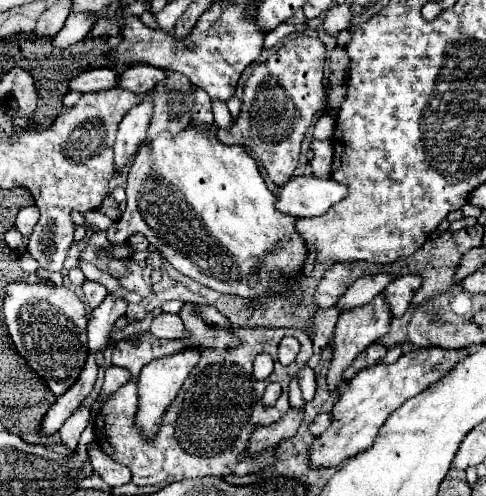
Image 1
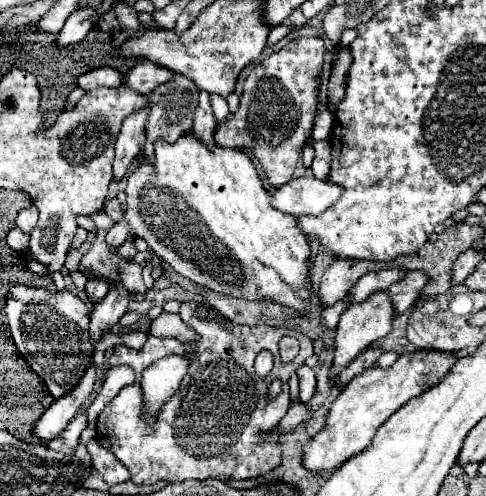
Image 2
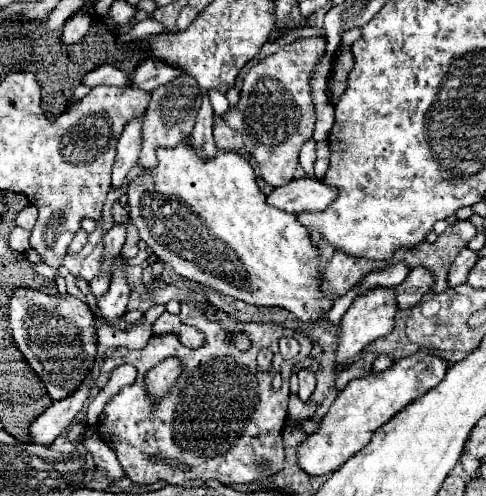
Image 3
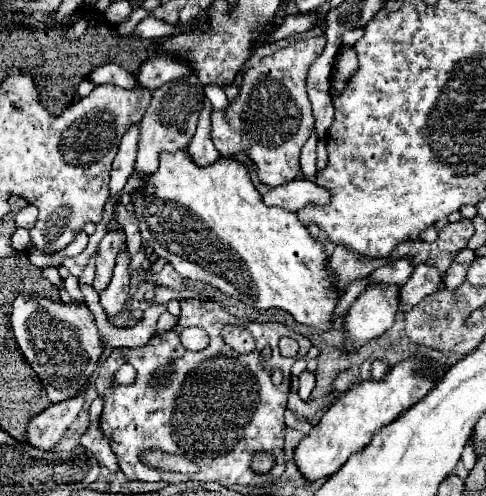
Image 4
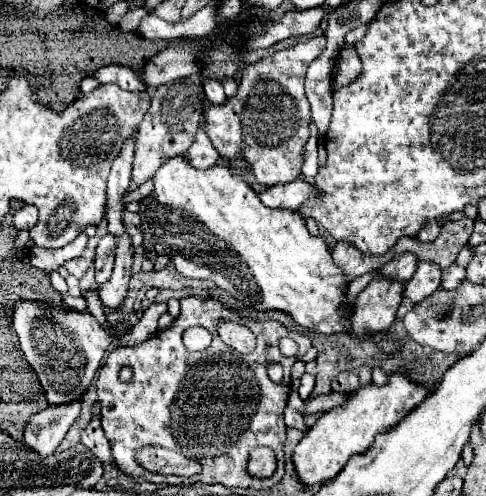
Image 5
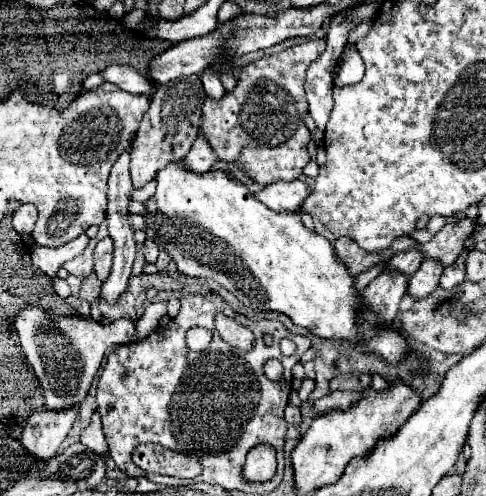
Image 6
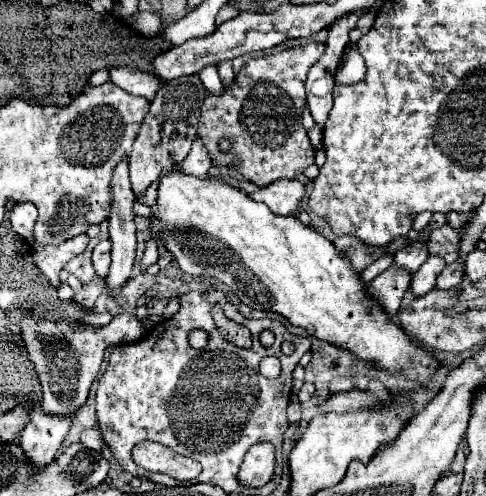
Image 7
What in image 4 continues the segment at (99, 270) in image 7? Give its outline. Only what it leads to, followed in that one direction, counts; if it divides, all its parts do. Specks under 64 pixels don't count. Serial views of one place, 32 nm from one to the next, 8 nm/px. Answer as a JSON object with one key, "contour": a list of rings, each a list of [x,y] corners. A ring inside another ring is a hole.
{"contour":[[[110,230],[104,234],[102,242],[100,242],[100,248],[98,248],[98,258],[96,258],[96,278],[92,282],[92,288],[100,294],[108,282],[110,282],[110,276],[112,276],[112,270],[114,270],[114,260],[118,256],[118,250],[120,250],[120,244],[124,242],[124,230]]]}

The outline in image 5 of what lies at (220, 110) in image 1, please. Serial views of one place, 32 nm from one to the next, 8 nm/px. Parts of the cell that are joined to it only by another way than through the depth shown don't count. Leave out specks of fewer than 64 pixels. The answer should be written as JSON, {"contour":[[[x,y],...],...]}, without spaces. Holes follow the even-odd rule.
{"contour":[[[204,80],[204,92],[206,92],[206,98],[214,104],[214,106],[222,106],[226,102],[226,94],[224,94],[224,88],[220,82],[216,80]]]}

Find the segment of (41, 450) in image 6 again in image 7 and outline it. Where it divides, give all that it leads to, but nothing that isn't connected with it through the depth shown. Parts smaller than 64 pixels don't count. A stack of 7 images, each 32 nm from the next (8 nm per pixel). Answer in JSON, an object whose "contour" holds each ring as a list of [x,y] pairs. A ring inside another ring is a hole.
{"contour":[[[42,410],[32,412],[32,420],[20,434],[20,446],[28,460],[36,466],[46,466],[56,458],[56,452],[66,438],[74,416],[44,414]]]}

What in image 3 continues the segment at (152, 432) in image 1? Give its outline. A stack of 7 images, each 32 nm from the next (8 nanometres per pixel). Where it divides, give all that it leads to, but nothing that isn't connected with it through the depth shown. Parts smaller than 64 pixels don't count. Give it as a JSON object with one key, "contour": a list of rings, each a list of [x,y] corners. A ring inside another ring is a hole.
{"contour":[[[166,358],[154,368],[150,368],[144,376],[144,386],[148,396],[160,402],[176,386],[182,372],[184,372],[184,366],[180,364],[178,358]]]}

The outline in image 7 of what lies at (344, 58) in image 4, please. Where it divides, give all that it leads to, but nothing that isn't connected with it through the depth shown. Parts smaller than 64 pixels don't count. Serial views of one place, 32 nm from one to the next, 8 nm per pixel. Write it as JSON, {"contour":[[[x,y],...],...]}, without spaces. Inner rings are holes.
{"contour":[[[350,44],[346,48],[344,62],[346,64],[336,74],[338,84],[352,84],[352,82],[358,82],[358,80],[364,78],[364,60],[362,60],[362,56],[360,56],[360,52],[358,52],[358,48],[354,44]]]}

